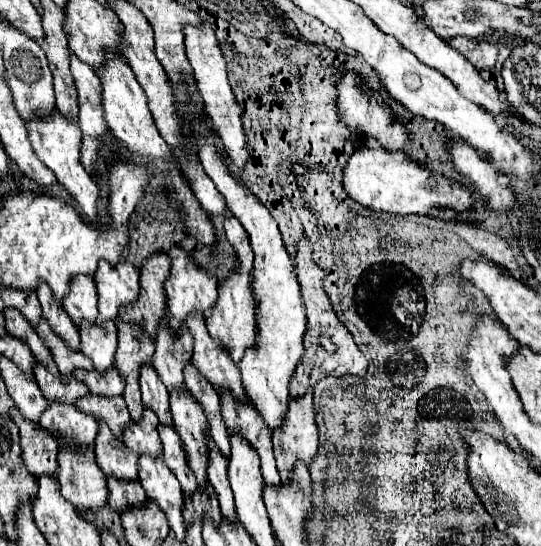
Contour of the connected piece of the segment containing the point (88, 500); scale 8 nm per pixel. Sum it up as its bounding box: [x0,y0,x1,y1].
[58,450,108,512]

